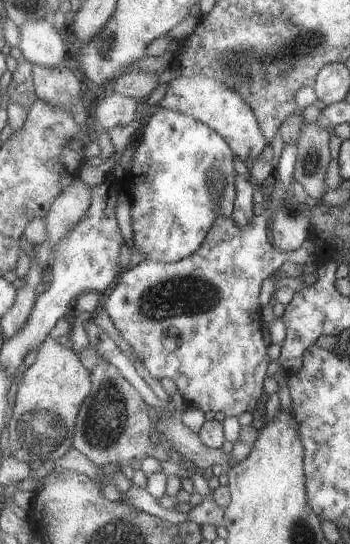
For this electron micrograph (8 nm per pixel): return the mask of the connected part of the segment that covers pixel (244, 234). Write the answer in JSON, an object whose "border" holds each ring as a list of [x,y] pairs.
{"border":[[[261,214],[250,218],[250,222],[246,224],[246,228],[238,228],[234,224],[232,218],[218,218],[212,222],[207,236],[202,241],[202,244],[194,251],[190,256],[181,258],[176,262],[156,262],[153,260],[141,261],[137,263],[133,268],[123,269],[116,280],[116,285],[103,305],[104,310],[112,322],[114,328],[120,334],[120,337],[130,346],[134,355],[140,362],[143,362],[143,366],[148,370],[149,374],[156,380],[168,379],[176,385],[176,390],[183,398],[187,406],[200,410],[208,417],[225,417],[225,416],[238,416],[240,412],[250,412],[254,410],[258,398],[260,398],[263,388],[262,382],[264,382],[264,376],[266,374],[266,366],[270,362],[267,353],[266,344],[262,341],[261,325],[262,319],[260,315],[259,304],[259,292],[261,289],[262,280],[268,278],[272,273],[274,274],[280,269],[284,262],[292,262],[292,264],[298,264],[298,266],[305,264],[317,263],[322,256],[318,247],[306,239],[300,248],[294,250],[294,252],[282,252],[278,250],[272,243],[268,242],[268,232],[266,232],[268,222],[268,216],[270,214]]]}

